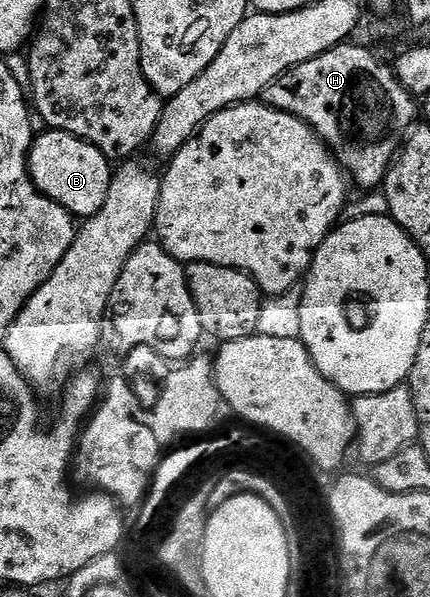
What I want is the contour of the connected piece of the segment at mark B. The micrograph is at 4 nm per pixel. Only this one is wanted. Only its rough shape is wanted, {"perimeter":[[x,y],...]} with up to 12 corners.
{"perimeter":[[45,129],[29,175],[84,221],[103,209],[114,168],[95,145]]}

